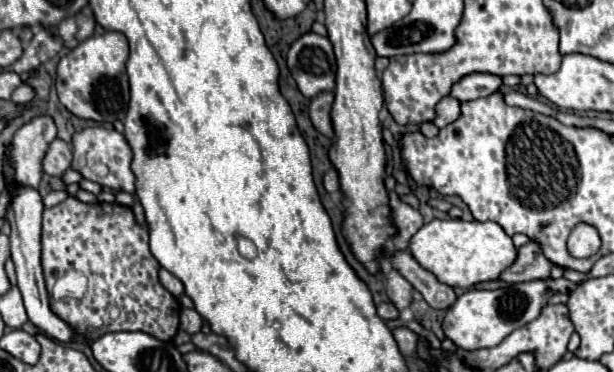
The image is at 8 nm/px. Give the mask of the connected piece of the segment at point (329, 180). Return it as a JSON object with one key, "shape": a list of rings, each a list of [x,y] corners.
{"shape":[[[331,168],[331,170],[325,172],[325,176],[323,176],[323,186],[325,186],[325,190],[327,190],[329,194],[333,194],[333,192],[339,190],[339,178],[337,178],[337,170],[335,170],[335,168]]]}

